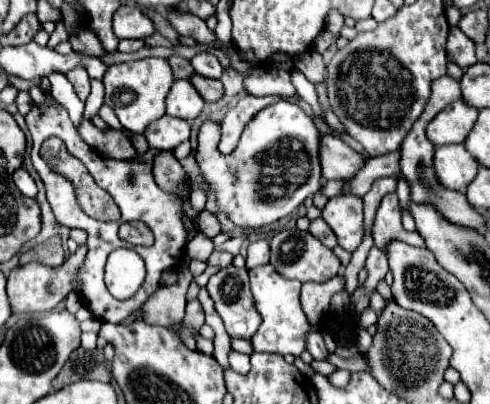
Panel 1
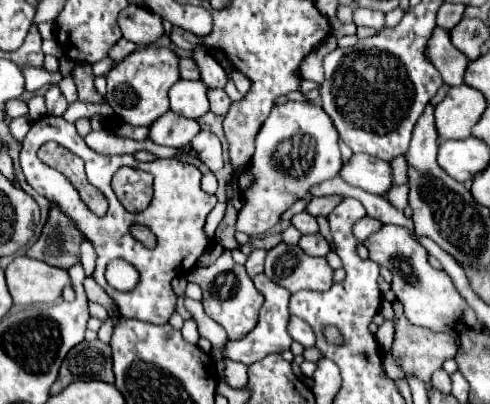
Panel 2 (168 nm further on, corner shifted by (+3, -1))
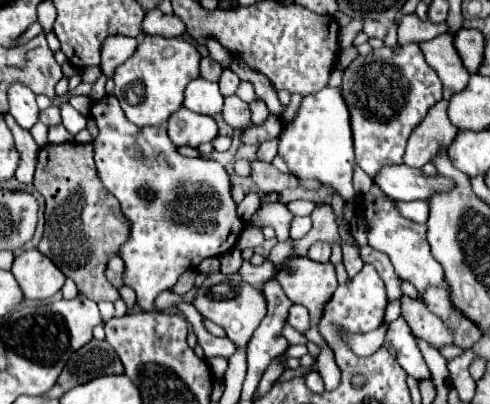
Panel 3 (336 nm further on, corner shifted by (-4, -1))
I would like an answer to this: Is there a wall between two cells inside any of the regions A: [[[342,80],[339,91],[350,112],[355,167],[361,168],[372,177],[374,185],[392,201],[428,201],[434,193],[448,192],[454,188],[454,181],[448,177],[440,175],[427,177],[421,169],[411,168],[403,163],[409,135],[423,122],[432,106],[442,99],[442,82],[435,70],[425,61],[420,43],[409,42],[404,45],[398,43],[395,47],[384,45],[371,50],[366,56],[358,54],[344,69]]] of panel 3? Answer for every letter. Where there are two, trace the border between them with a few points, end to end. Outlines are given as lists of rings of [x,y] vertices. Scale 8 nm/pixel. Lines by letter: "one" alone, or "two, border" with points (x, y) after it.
A: two, border (402, 163), (384, 166), (373, 178)

